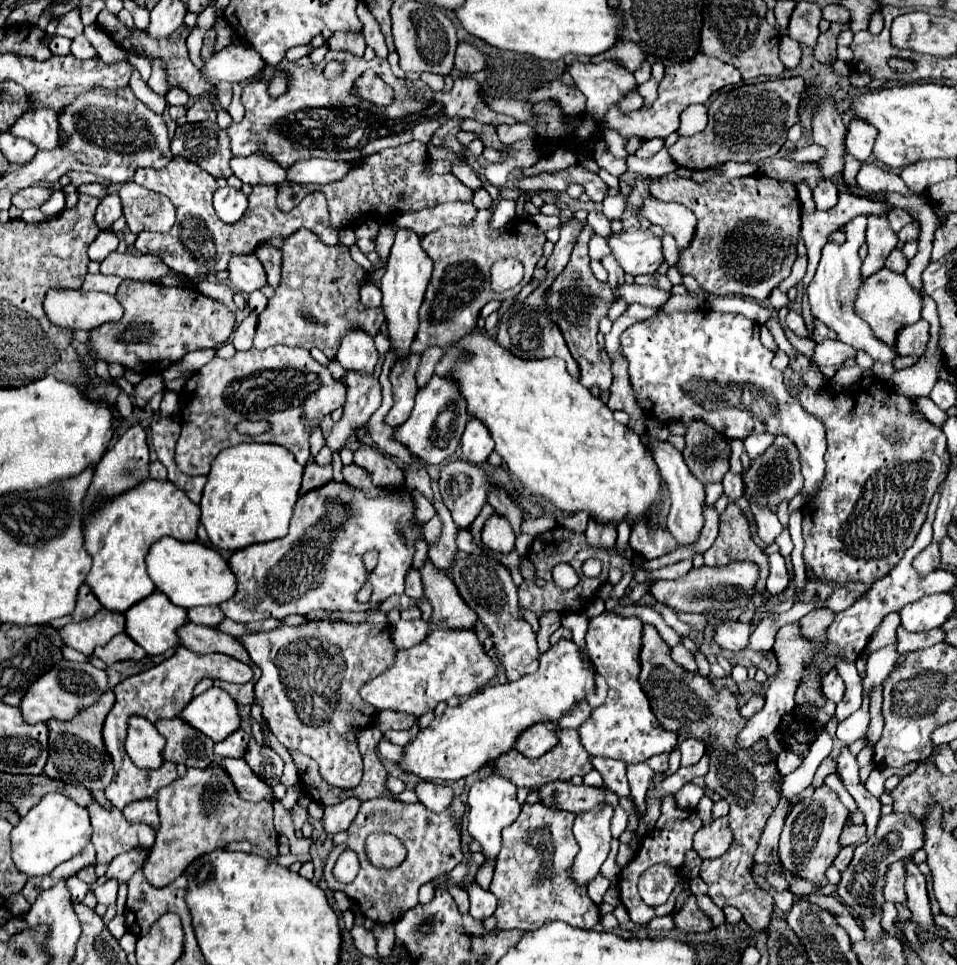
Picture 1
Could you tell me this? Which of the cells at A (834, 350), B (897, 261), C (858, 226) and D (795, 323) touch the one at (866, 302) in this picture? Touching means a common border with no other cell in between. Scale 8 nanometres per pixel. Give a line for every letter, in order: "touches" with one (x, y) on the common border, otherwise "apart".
A: apart
B: touches (893, 271)
C: touches (868, 325)
D: apart

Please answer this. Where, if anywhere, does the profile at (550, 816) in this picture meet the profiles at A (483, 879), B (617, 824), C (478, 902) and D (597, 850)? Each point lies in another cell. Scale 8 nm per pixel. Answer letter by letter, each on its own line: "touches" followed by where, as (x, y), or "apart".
A: touches (492, 874)
B: apart
C: touches (496, 900)
D: touches (576, 855)

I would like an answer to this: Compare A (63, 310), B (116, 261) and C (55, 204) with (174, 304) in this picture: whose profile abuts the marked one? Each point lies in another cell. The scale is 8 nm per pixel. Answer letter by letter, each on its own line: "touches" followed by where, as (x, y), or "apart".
A: touches (114, 321)
B: touches (140, 280)
C: apart

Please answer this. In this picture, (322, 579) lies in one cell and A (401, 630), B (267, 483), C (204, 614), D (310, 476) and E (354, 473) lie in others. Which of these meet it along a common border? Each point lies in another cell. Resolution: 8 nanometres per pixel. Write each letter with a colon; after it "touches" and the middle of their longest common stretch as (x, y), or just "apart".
A: apart
B: touches (272, 539)
C: touches (221, 611)
D: touches (317, 488)
E: touches (357, 488)

